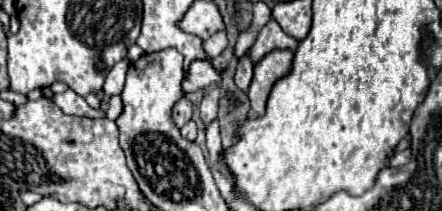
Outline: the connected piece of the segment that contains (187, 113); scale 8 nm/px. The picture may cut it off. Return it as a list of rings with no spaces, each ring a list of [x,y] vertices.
[[[182,98],[176,102],[176,106],[172,110],[172,118],[178,128],[182,128],[192,118],[192,110],[194,110],[194,104],[188,98]]]

